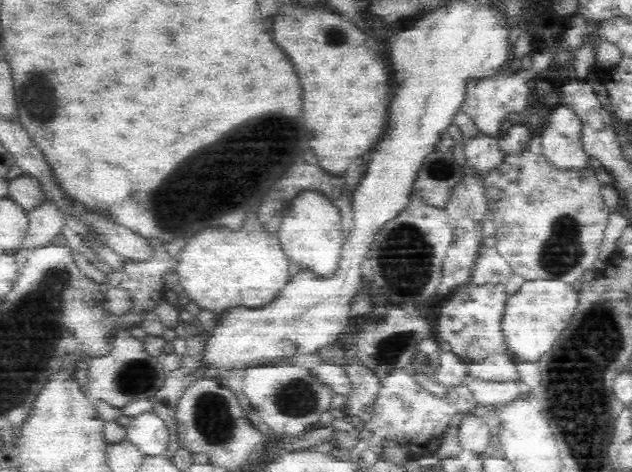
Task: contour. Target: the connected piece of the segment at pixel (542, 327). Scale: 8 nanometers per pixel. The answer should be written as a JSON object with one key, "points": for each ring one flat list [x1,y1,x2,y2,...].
{"points":[[525,279,517,292,506,294,500,329,507,352,523,362,539,360,570,324,578,305,577,293,577,287,558,280]]}

